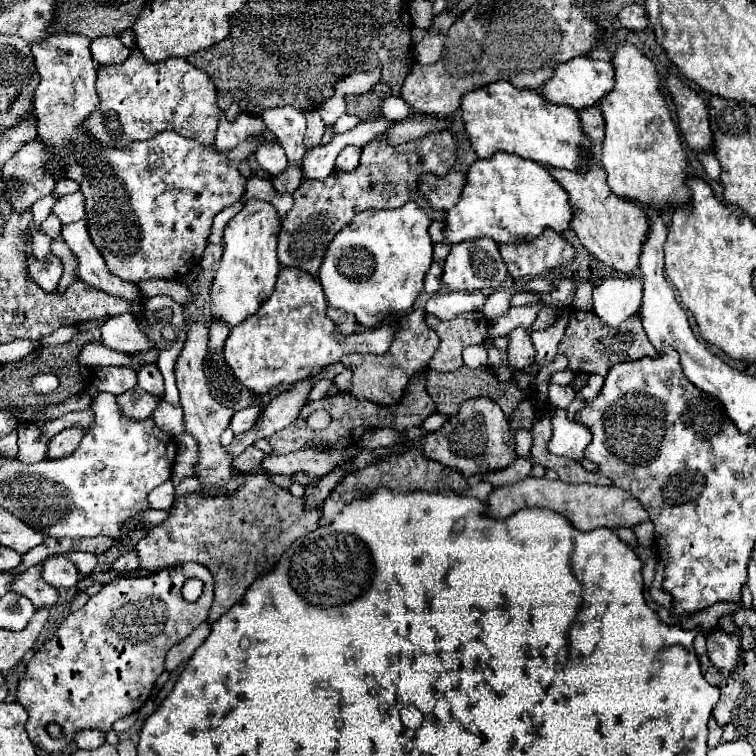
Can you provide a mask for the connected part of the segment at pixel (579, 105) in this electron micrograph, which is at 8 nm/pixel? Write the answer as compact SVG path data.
M578 56L578 58L572 58L570 62L560 64L554 70L554 76L542 88L542 96L544 96L544 100L548 100L552 104L566 104L566 106L572 106L576 110L584 110L584 108L598 104L612 88L614 88L612 62L594 60L590 56Z

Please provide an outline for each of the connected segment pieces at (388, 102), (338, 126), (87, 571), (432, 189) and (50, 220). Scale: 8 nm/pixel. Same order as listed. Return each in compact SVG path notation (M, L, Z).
M390 96L382 102L382 116L388 118L388 120L404 120L408 116L414 116L414 112L408 108L408 104L402 100L402 98L396 98L396 96Z
M344 114L344 116L340 116L332 126L328 126L334 134L338 134L338 132L346 132L346 130L352 130L356 124L358 124L360 120L356 118L356 116L350 116L350 114Z
M68 552L68 556L78 566L78 570L80 570L82 576L90 576L94 572L97 565L95 554L88 554L88 552Z
M450 172L444 178L426 174L420 178L420 192L428 202L432 202L434 210L448 212L452 206L458 204L464 184L466 184L466 174L462 172Z
M50 214L50 216L40 224L40 230L42 230L44 234L48 234L50 238L58 238L58 236L60 236L60 230L62 230L62 224L60 224L60 220L58 220L54 214Z

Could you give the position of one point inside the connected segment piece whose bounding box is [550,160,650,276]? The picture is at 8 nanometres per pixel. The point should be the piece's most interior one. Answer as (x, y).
(613, 232)

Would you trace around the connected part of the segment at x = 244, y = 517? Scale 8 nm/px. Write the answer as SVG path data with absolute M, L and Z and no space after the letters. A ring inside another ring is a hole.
M248 476L244 486L224 498L204 494L180 496L166 522L156 526L136 544L140 568L162 570L182 562L200 562L212 570L216 580L216 598L208 622L216 622L228 612L248 590L248 586L268 572L280 556L298 538L318 528L320 508L304 510L304 498L294 498L288 490L280 490L268 476Z

